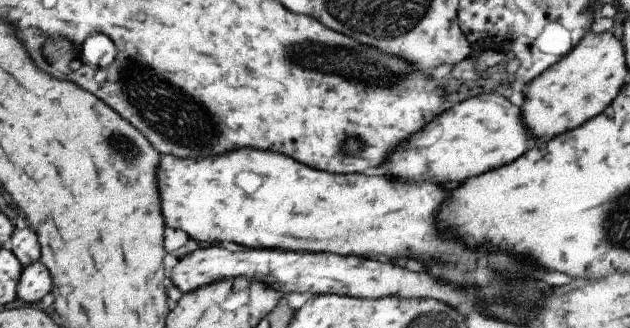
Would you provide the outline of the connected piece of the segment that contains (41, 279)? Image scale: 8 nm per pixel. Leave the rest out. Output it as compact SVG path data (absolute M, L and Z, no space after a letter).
M36 262L22 268L16 294L23 302L34 304L42 300L50 292L50 288L52 288L50 272L46 270L44 264Z

